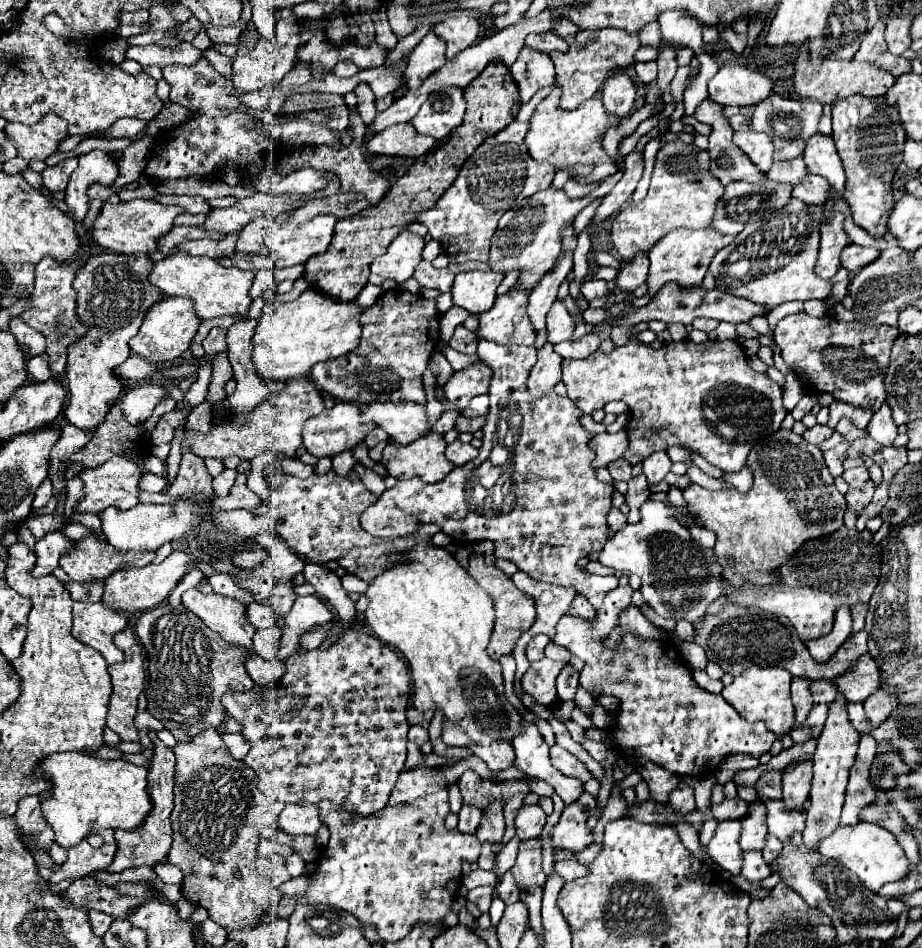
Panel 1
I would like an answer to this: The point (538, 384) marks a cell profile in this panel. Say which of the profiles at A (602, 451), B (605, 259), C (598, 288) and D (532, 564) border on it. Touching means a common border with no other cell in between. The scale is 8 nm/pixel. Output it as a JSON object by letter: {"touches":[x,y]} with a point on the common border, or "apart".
{"A":"apart","B":"apart","C":"apart","D":{"touches":[528,380]}}

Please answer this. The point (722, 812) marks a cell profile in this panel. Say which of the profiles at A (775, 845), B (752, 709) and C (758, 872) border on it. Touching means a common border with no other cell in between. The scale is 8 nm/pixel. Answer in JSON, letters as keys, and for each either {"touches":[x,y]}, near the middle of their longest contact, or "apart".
{"A":"apart","B":"apart","C":"apart"}

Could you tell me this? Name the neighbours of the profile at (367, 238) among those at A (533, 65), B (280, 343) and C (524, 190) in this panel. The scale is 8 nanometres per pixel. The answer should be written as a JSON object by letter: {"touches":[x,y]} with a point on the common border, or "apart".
{"A":{"touches":[516,84]},"B":{"touches":[330,295]},"C":{"touches":[461,168]}}

